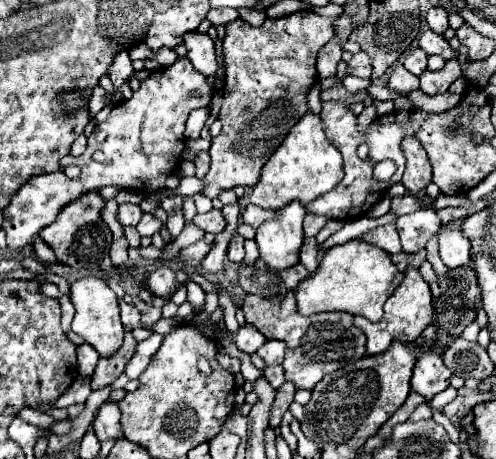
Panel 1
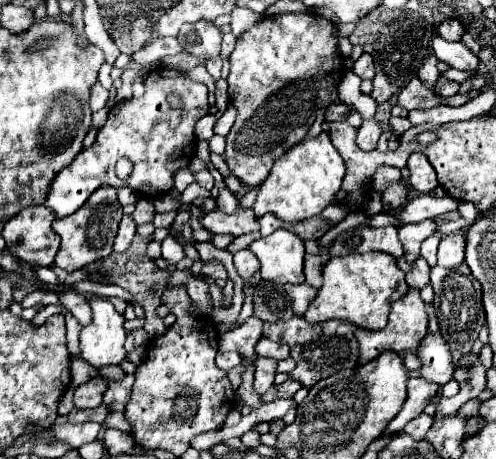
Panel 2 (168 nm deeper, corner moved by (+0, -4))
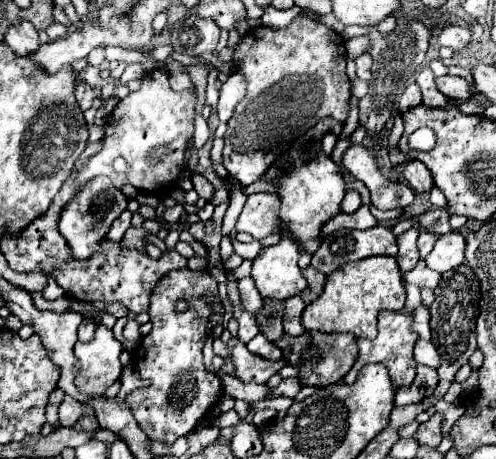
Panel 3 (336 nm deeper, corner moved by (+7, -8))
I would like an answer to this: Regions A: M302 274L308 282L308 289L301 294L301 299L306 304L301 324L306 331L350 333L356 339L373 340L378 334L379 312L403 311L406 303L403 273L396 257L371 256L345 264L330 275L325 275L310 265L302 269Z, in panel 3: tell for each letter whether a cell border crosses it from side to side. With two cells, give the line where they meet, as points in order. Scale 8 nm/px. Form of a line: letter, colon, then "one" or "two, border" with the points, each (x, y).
A: two, border (327, 275), (322, 291), (312, 302), (306, 305)

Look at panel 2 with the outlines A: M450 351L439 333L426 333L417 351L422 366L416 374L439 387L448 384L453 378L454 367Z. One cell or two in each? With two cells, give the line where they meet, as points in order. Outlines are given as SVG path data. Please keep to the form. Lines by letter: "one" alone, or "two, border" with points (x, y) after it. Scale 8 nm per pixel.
A: one

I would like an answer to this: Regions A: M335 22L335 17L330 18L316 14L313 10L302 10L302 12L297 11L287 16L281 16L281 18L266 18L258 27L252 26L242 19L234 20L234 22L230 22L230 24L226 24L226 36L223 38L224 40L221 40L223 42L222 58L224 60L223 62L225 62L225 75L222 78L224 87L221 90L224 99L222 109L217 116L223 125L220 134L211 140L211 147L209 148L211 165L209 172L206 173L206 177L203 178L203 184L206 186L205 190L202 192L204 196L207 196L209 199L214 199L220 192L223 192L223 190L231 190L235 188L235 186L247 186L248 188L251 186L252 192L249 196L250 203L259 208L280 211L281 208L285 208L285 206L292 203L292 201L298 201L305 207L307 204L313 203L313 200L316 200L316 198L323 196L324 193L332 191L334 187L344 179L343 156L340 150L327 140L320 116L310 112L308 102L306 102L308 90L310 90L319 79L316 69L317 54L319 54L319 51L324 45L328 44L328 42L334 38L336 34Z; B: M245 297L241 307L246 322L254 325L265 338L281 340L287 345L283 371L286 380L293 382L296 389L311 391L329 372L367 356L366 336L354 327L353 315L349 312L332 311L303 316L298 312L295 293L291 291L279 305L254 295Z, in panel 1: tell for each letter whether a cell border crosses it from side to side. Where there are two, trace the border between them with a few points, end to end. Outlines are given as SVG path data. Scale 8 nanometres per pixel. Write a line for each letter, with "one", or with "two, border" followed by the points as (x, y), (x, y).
A: two, border (309, 110), (290, 129), (282, 142), (265, 161), (259, 178), (252, 187)
B: one

